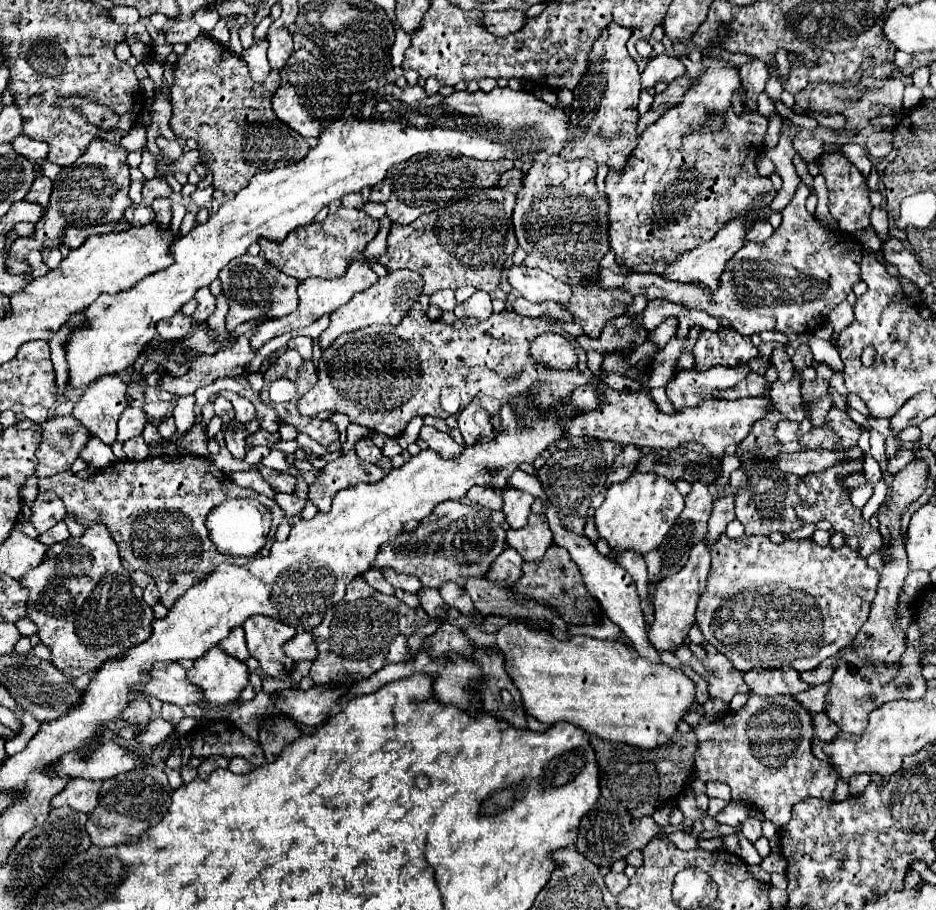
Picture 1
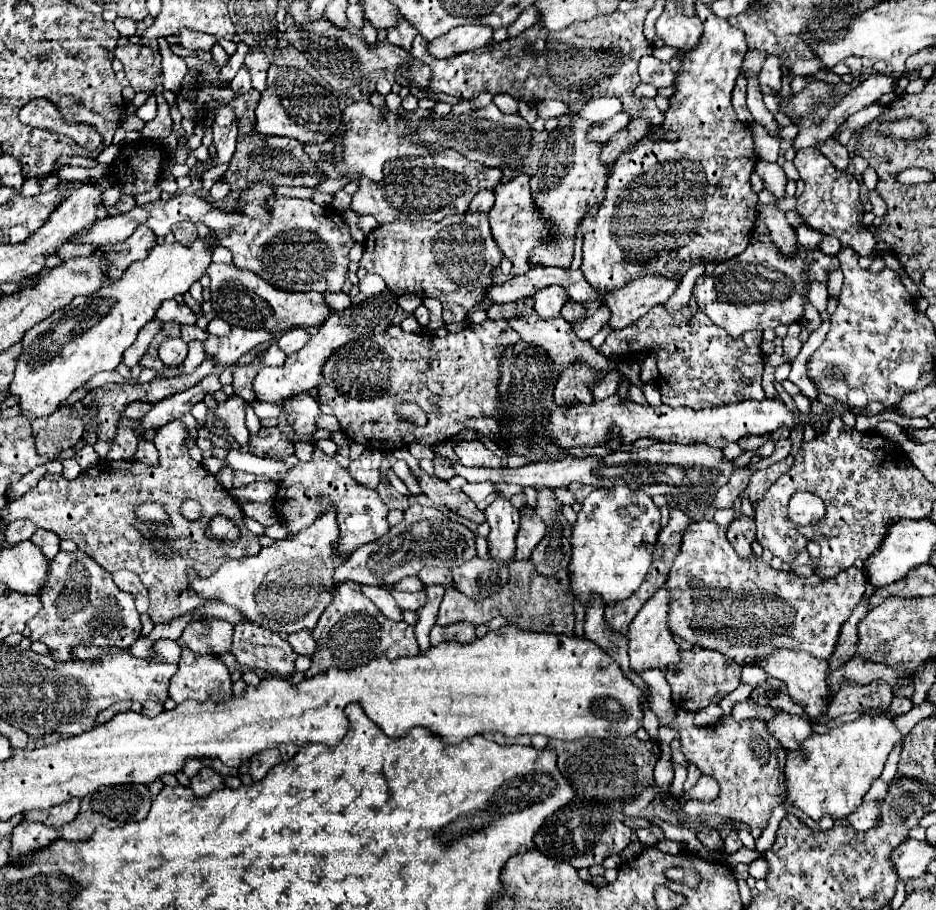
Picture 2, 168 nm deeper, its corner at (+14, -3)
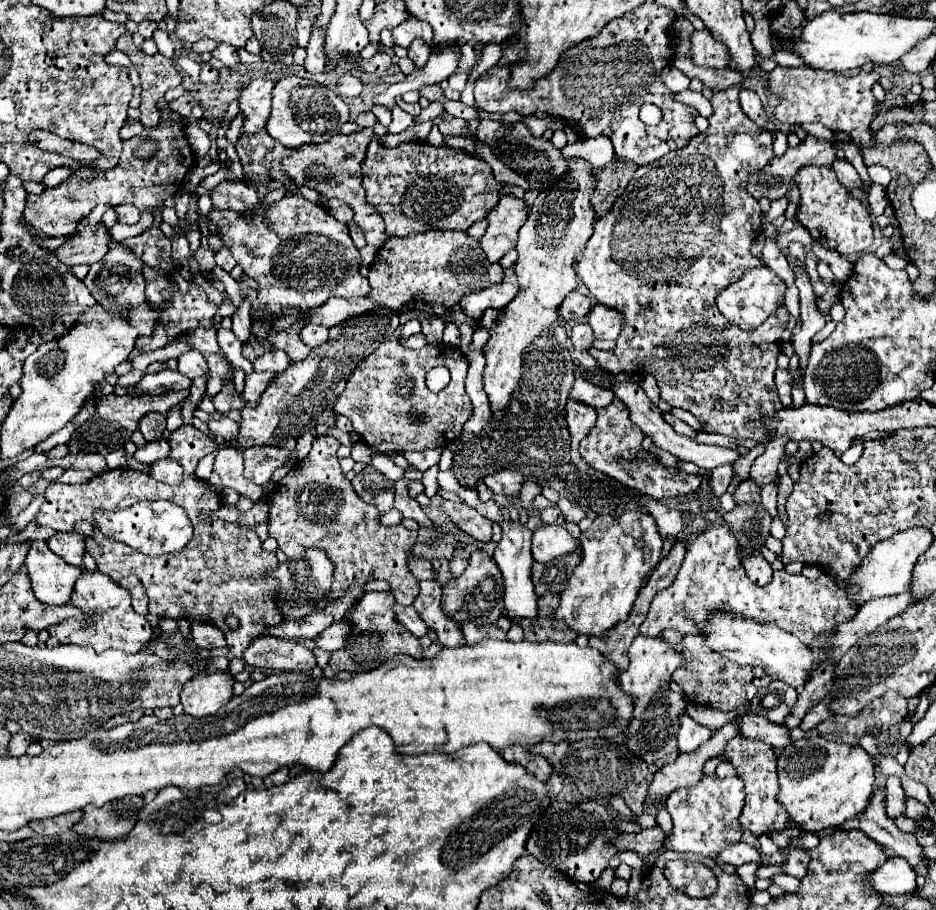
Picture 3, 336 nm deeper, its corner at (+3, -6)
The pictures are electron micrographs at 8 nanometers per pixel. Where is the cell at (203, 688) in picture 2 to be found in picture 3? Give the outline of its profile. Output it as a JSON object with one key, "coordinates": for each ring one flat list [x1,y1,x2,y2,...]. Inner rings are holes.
{"coordinates":[[196,673,180,693,184,713,192,717,208,717,216,713,228,699,232,699,232,675,226,673]]}

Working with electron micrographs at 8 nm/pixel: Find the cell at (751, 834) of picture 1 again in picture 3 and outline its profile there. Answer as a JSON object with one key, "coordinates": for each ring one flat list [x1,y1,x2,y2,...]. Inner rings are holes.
{"coordinates":[[736,843,736,845,728,845,724,851,720,851,718,859,724,861,724,863,730,863,734,867,740,867,740,865,744,865,748,861,754,861,754,863,760,865,762,855,754,847,750,847,746,843]]}

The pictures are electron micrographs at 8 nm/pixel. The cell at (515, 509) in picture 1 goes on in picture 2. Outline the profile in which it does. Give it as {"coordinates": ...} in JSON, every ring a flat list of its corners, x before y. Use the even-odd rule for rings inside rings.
{"coordinates":[[497,498,485,508,485,516,491,526,491,534,487,536,491,556,501,564,511,562,515,554,515,534,519,530,519,510,507,498]]}

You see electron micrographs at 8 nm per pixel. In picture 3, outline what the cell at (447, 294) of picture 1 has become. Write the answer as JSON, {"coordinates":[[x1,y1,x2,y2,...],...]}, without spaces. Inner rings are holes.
{"coordinates":[[428,317,422,319,422,333,428,341,428,345,438,345,442,343,442,331,444,331,446,323,442,317]]}

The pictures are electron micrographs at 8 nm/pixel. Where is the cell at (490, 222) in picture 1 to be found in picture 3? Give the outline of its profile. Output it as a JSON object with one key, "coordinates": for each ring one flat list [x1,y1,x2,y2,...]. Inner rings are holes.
{"coordinates":[[424,231,402,239,392,237,382,245,382,249,378,251,378,261,372,265,368,273,368,281,372,285,372,293,368,297,372,297,374,301,382,301,382,305,388,305,390,309,400,309,404,303,412,299,450,309,456,305,456,301,460,301,460,297,482,291,488,285,500,283,502,279,504,271,500,263,492,265,484,261,484,253,480,253,480,241,468,237,464,231]]}

